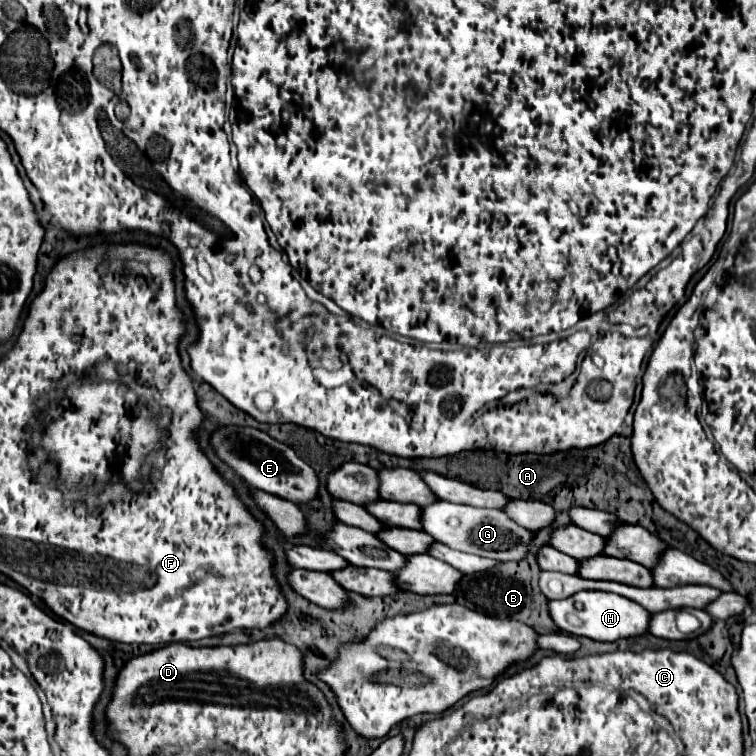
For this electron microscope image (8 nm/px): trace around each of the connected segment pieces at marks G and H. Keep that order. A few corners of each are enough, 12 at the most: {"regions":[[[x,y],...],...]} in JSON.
{"regions":[[[434,501],[422,531],[456,551],[512,561],[532,537],[500,509]],[[580,591],[548,601],[558,629],[596,641],[648,631],[626,597]]]}

